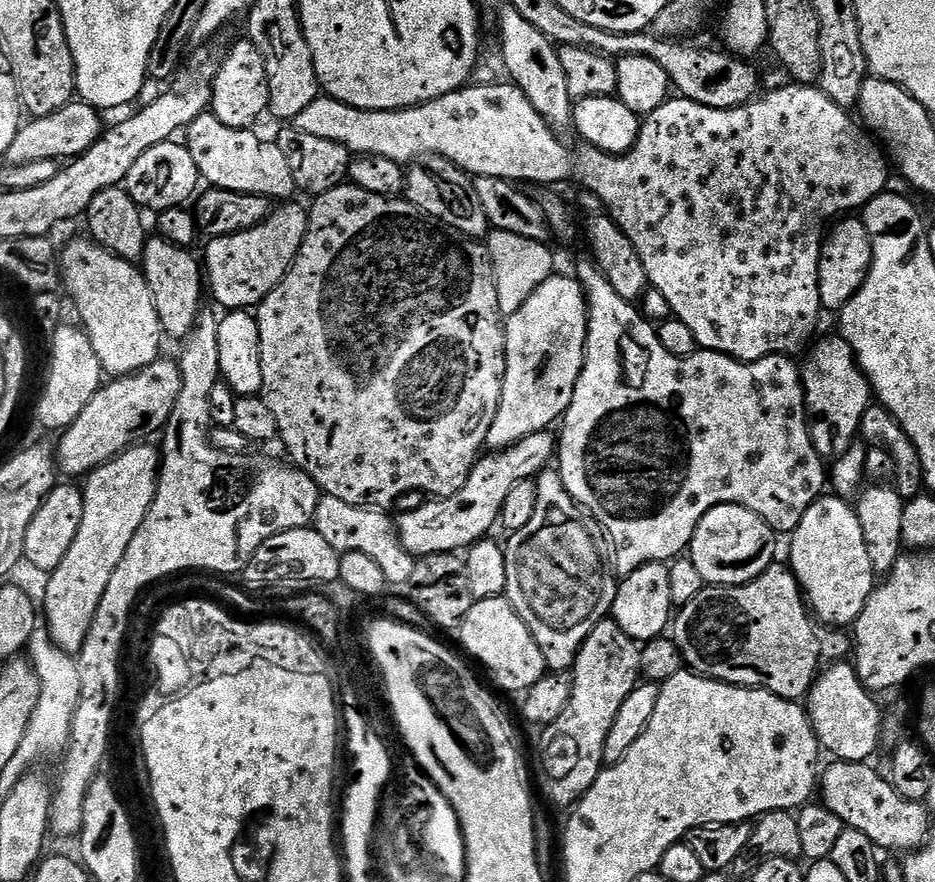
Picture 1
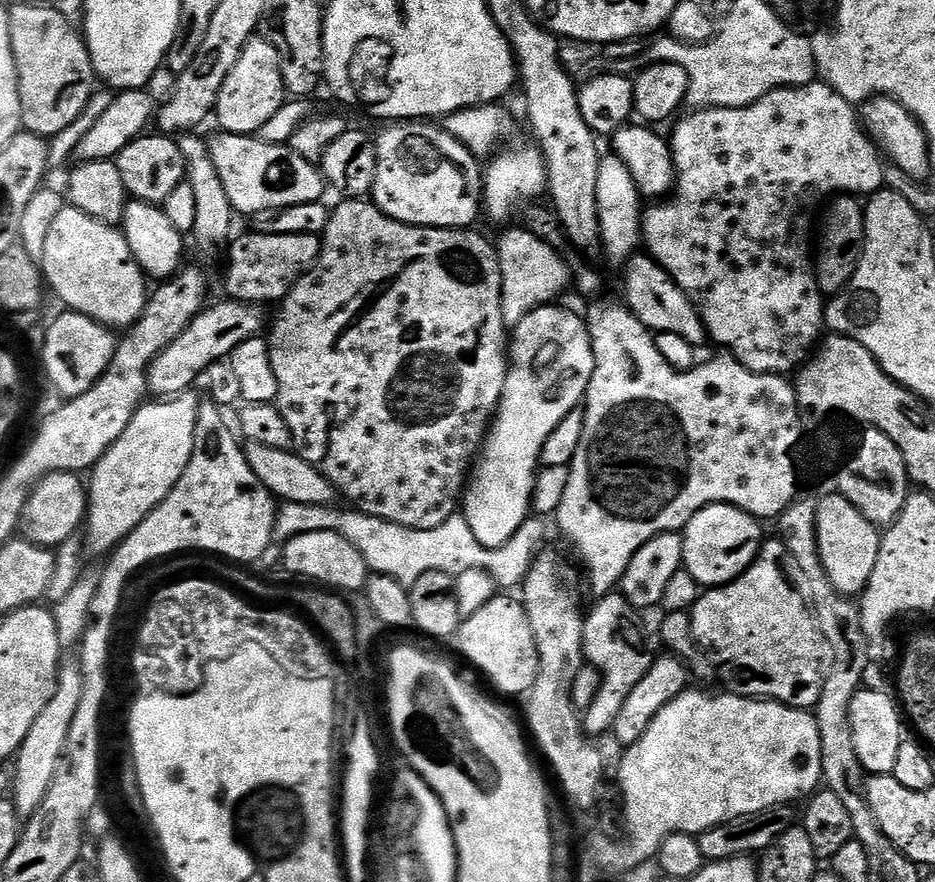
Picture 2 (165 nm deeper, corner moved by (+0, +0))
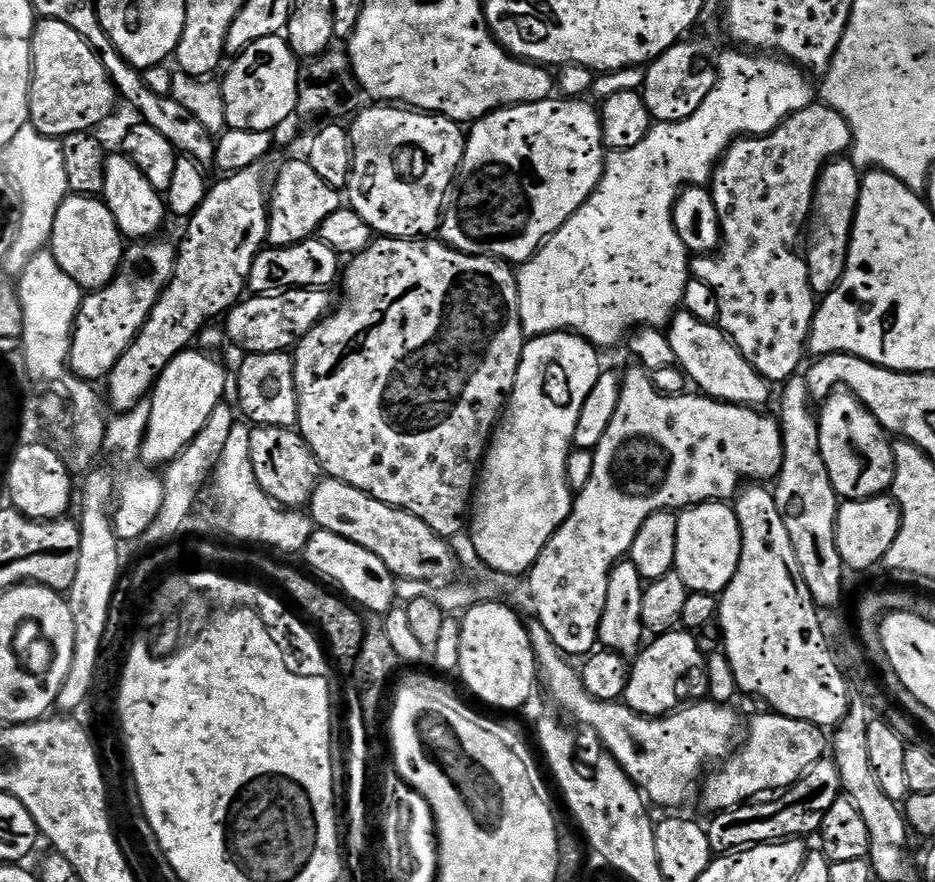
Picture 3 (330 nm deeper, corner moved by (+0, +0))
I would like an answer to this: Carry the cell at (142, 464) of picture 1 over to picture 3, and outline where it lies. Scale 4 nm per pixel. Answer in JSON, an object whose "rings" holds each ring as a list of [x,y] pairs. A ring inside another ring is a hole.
{"rings":[[[185,350],[179,352],[162,370],[162,374],[156,380],[156,387],[150,393],[148,409],[150,416],[148,425],[144,431],[144,443],[142,445],[142,457],[148,464],[160,464],[166,466],[186,447],[195,435],[202,430],[210,419],[210,414],[224,399],[224,387],[229,387],[230,376],[224,373],[222,365],[216,361],[215,355],[199,350]]]}

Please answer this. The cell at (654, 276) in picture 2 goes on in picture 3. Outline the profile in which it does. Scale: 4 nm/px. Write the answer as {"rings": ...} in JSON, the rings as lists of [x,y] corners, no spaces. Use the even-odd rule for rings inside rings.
{"rings":[[[680,310],[673,315],[666,328],[676,363],[689,381],[697,384],[699,391],[711,400],[727,404],[741,404],[747,408],[760,408],[768,400],[769,381],[765,380],[734,346],[732,339],[715,323],[707,324],[692,312]]]}

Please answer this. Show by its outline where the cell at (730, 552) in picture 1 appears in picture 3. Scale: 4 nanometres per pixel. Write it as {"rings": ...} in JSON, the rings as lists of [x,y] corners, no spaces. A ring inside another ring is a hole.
{"rings":[[[709,502],[685,508],[676,522],[675,571],[689,592],[719,594],[734,578],[742,554],[742,534],[735,507],[728,502]]]}

